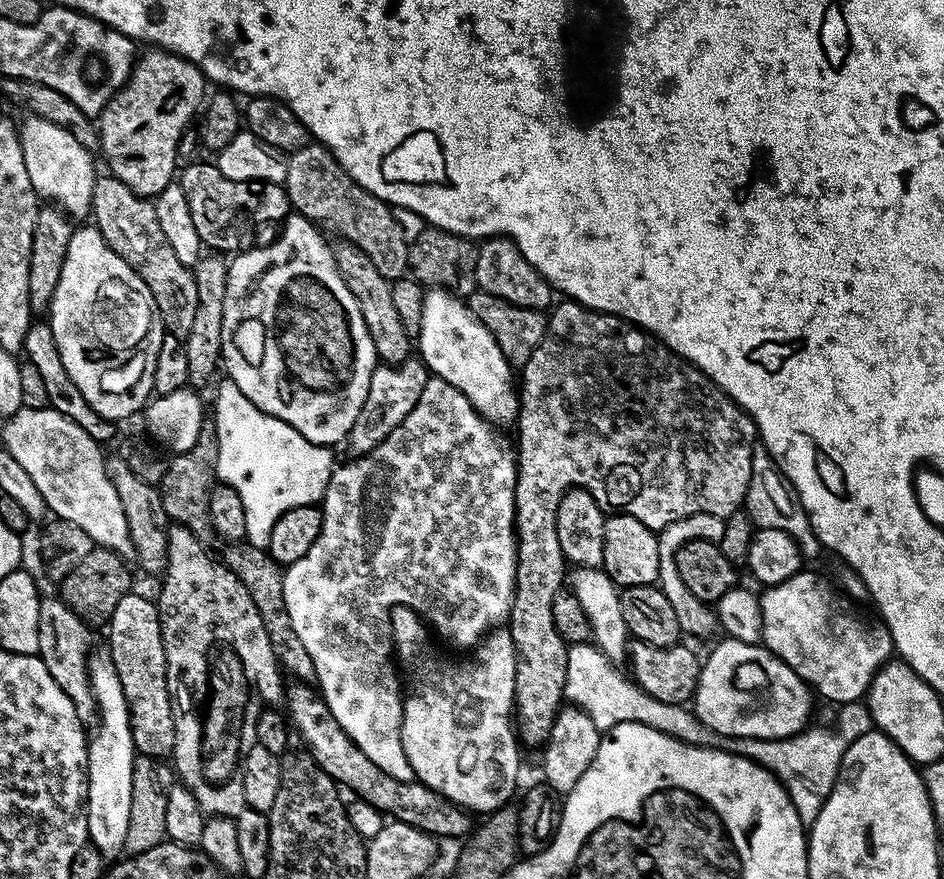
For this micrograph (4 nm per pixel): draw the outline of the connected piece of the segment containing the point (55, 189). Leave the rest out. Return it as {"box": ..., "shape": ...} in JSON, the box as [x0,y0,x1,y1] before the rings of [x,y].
{"box":[18,114,98,217],"shape":[[[31,114],[25,117],[24,121],[19,121],[18,131],[26,174],[30,174],[30,186],[34,186],[41,201],[51,202],[55,207],[64,209],[69,217],[87,217],[92,210],[98,175],[96,164],[92,161],[93,153],[62,126],[54,126],[54,122],[46,122],[46,118]]]}

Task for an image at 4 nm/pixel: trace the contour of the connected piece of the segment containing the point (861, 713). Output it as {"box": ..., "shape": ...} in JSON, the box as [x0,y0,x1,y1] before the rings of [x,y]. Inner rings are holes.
{"box":[722,703,874,826],"shape":[[[867,703],[845,704],[839,712],[840,729],[809,726],[804,731],[781,740],[728,738],[723,741],[722,747],[725,752],[750,758],[755,764],[774,773],[780,779],[780,785],[788,791],[790,802],[794,802],[794,810],[798,810],[800,821],[805,826],[811,826],[818,818],[836,776],[840,773],[840,763],[848,745],[874,728]]]}

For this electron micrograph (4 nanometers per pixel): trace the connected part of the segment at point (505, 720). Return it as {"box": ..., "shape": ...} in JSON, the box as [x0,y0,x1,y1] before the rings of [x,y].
{"box":[392,604,521,814],"shape":[[[400,604],[398,607],[392,609],[392,638],[394,641],[394,652],[398,657],[399,663],[402,665],[404,663],[404,668],[408,671],[408,680],[406,676],[406,695],[404,696],[404,713],[402,714],[402,726],[400,729],[402,730],[402,750],[406,750],[406,758],[410,762],[410,766],[414,770],[414,774],[416,775],[416,779],[420,781],[420,783],[425,784],[426,786],[430,786],[430,790],[434,790],[438,794],[442,794],[446,798],[450,798],[454,803],[460,805],[462,808],[467,808],[469,813],[477,814],[476,812],[480,812],[479,814],[487,814],[490,812],[495,812],[497,808],[505,807],[509,803],[508,800],[512,796],[512,791],[516,788],[516,779],[520,776],[520,748],[521,745],[518,743],[517,733],[514,731],[514,701],[516,698],[516,651],[514,650],[514,642],[512,641],[512,636],[508,633],[507,627],[497,626],[492,629],[491,632],[488,633],[487,636],[484,637],[483,640],[480,641],[479,644],[476,645],[475,648],[471,649],[467,654],[461,655],[464,656],[461,660],[451,660],[448,656],[439,656],[438,653],[432,649],[432,644],[428,641],[428,636],[430,637],[429,629],[426,627],[425,621],[421,620],[420,615],[416,613],[415,608],[410,608],[406,604]]]}

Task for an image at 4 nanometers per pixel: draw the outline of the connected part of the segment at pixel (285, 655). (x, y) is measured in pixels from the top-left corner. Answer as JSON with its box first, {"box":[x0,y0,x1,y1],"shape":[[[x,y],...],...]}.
{"box":[222,542,315,682],"shape":[[[228,542],[223,545],[222,562],[235,574],[238,582],[246,586],[250,598],[254,598],[254,606],[262,614],[262,622],[268,631],[272,649],[277,661],[285,673],[288,672],[300,682],[315,681],[314,662],[310,662],[310,654],[306,654],[306,646],[294,634],[294,626],[290,626],[290,614],[286,614],[286,594],[284,593],[284,568],[265,549],[255,548],[247,542]]]}

